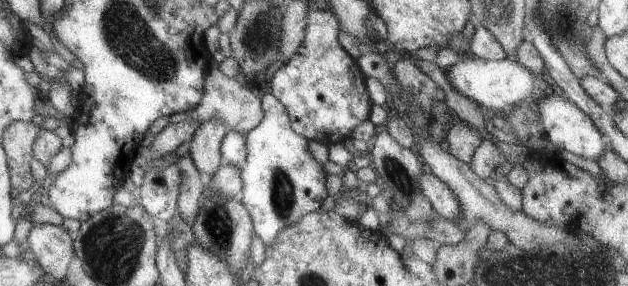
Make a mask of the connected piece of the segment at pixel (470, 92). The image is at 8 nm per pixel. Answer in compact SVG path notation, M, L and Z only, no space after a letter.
M476 56L463 58L455 65L448 66L445 75L452 87L471 101L490 107L490 109L503 111L506 111L508 107L512 107L514 104L519 104L532 94L535 95L535 99L540 100L553 89L546 75L542 77L541 86L543 86L543 90L539 89L538 86L534 86L532 82L534 77L538 75L533 74L529 69L508 57L497 62Z

